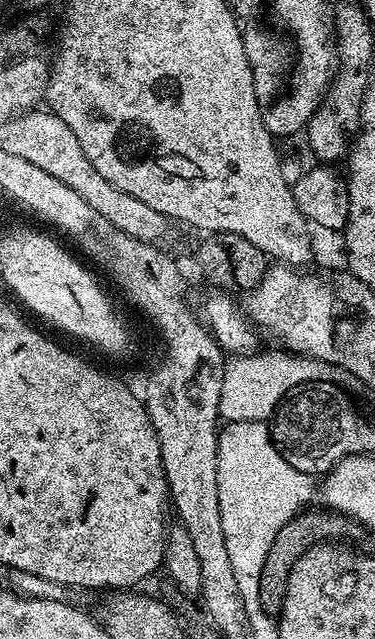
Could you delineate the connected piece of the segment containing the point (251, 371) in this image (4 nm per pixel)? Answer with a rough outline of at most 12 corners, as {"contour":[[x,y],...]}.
{"contour":[[288,351],[226,363],[220,419],[268,421],[300,384],[358,387],[351,373]]}

